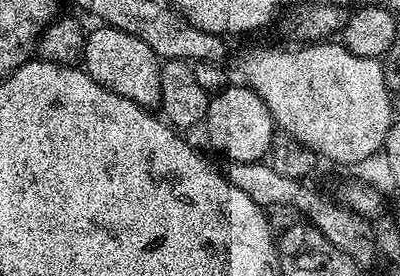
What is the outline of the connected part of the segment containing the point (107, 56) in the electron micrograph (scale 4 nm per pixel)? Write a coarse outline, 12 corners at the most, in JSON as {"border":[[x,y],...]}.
{"border":[[100,25],[82,69],[142,108],[161,100],[161,59],[137,36]]}

